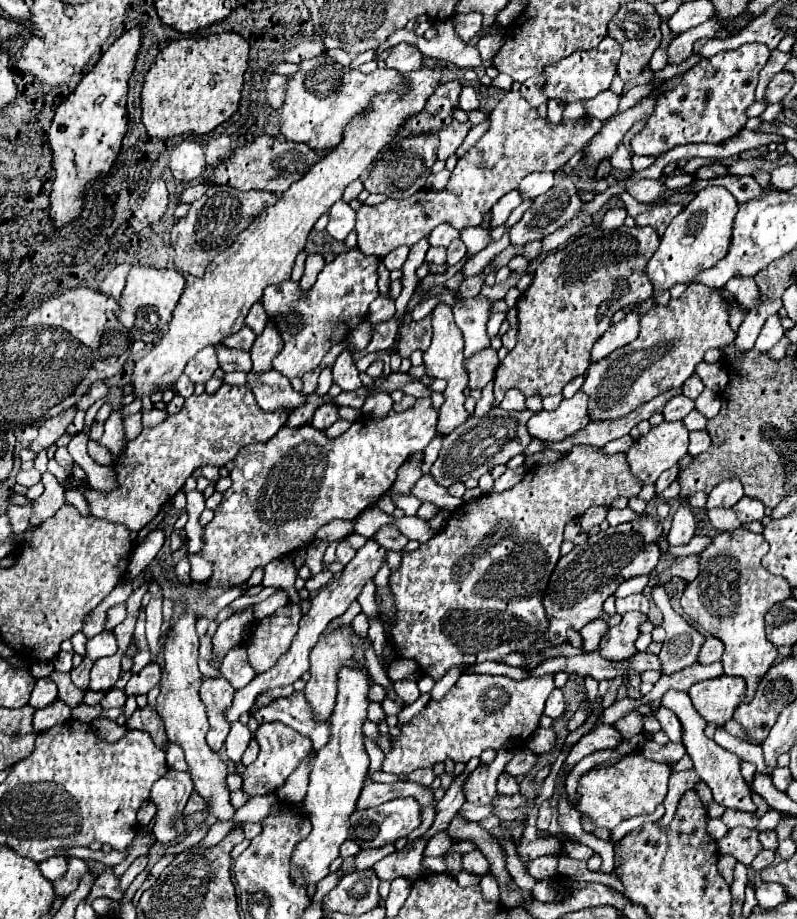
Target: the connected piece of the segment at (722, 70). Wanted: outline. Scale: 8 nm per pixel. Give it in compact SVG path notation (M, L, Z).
M743 44L737 50L719 52L697 62L683 74L677 86L659 96L645 128L631 138L631 152L637 156L651 156L681 144L721 144L733 138L747 122L745 110L755 102L757 76L769 60L769 54L771 50L763 44Z

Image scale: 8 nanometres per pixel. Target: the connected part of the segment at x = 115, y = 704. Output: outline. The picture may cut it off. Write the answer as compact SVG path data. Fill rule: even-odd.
M111 688L105 692L105 696L99 702L103 708L123 708L125 706L125 694L119 688Z

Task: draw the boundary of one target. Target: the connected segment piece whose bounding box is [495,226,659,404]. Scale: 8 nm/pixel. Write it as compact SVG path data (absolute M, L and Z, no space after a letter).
M621 226L611 232L601 232L597 228L589 228L579 238L571 240L559 252L545 256L535 270L533 284L525 294L521 294L517 302L519 316L519 332L517 344L499 364L495 374L495 398L497 404L503 398L505 390L517 388L519 392L529 396L549 396L561 394L565 384L575 376L583 376L591 364L591 348L603 336L603 332L611 326L611 318L617 310L623 310L629 304L637 304L647 300L653 294L651 280L645 272L647 260L655 254L659 246L659 236L651 226Z

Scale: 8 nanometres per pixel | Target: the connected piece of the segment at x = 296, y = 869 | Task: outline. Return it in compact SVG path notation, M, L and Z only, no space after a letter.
M353 634L357 660L361 662L359 668L351 670L345 668L339 672L339 694L337 706L331 716L331 740L323 746L315 756L313 770L309 774L309 788L305 794L305 810L313 824L307 838L303 838L291 856L291 880L295 884L317 884L329 874L331 862L339 856L339 846L349 838L349 816L355 810L359 792L363 788L367 770L369 770L369 756L363 746L363 722L367 720L367 692L369 692L369 674L363 660L363 648L359 636Z

